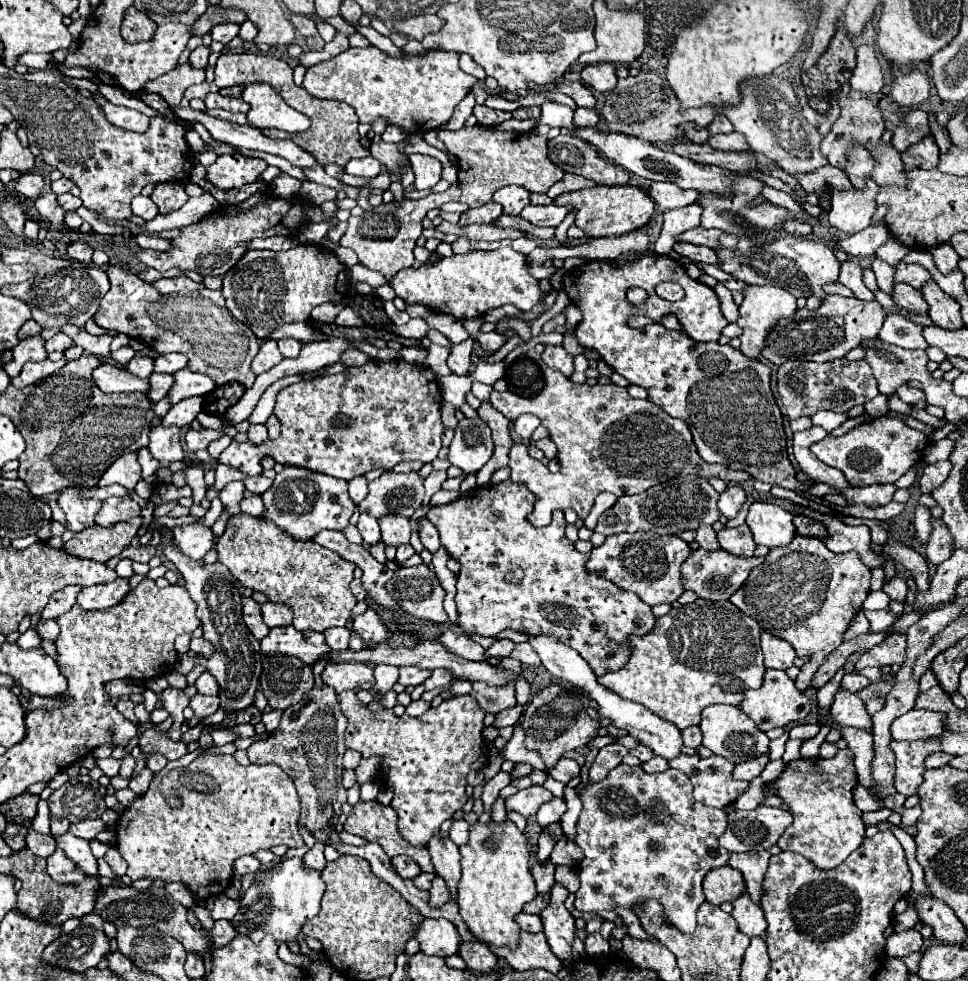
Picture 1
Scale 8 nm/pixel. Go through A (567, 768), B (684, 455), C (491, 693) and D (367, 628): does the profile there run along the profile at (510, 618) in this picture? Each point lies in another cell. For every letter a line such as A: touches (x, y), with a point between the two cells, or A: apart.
A: apart
B: touches (531, 511)
C: apart
D: apart

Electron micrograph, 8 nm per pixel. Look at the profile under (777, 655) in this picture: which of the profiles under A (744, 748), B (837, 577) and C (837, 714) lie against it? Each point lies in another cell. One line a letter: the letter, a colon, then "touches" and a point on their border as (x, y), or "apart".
A: apart
B: touches (782, 639)
C: apart

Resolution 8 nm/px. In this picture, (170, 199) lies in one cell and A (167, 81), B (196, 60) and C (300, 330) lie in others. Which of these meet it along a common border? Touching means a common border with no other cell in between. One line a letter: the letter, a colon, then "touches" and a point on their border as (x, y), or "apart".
A: apart
B: apart
C: apart

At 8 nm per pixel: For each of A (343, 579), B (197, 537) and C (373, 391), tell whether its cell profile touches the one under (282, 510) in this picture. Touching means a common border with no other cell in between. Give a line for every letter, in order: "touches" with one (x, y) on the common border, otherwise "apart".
A: touches (284, 530)
B: apart
C: touches (317, 472)

